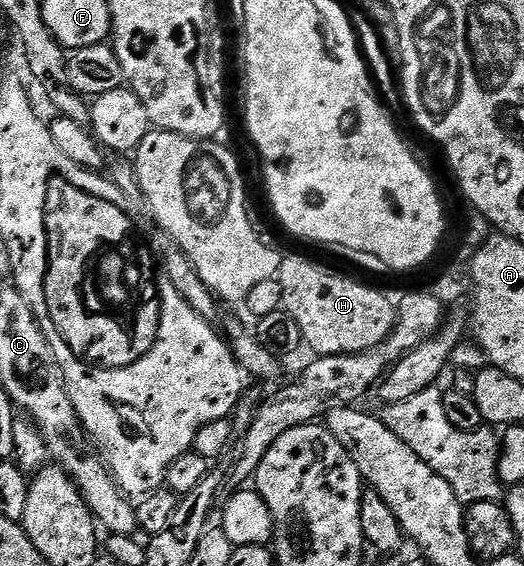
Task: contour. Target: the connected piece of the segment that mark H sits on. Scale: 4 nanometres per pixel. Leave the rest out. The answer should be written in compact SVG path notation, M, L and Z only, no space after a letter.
M286 254L276 275L276 283L282 289L282 302L287 314L292 315L296 324L300 324L303 343L311 346L315 355L323 354L360 354L380 345L394 330L396 306L389 302L378 290L357 282L354 278L345 278L326 266L317 266L310 258L302 254Z

